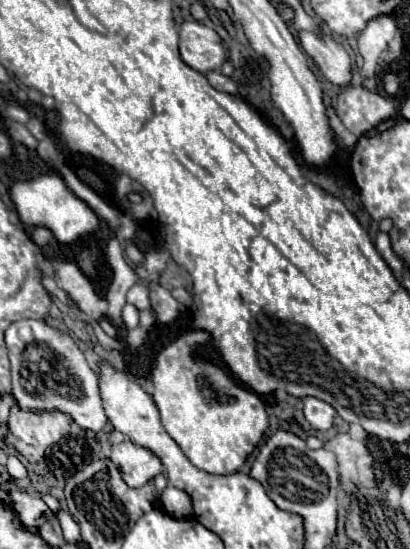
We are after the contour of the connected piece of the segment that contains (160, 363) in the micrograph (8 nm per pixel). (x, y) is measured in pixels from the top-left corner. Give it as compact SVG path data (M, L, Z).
M195 330L179 336L165 346L155 360L151 380L155 384L155 404L167 434L179 444L183 454L203 472L227 476L241 470L249 454L261 442L269 428L269 416L261 398L239 386L221 366L195 356L197 348L207 344L209 332Z

